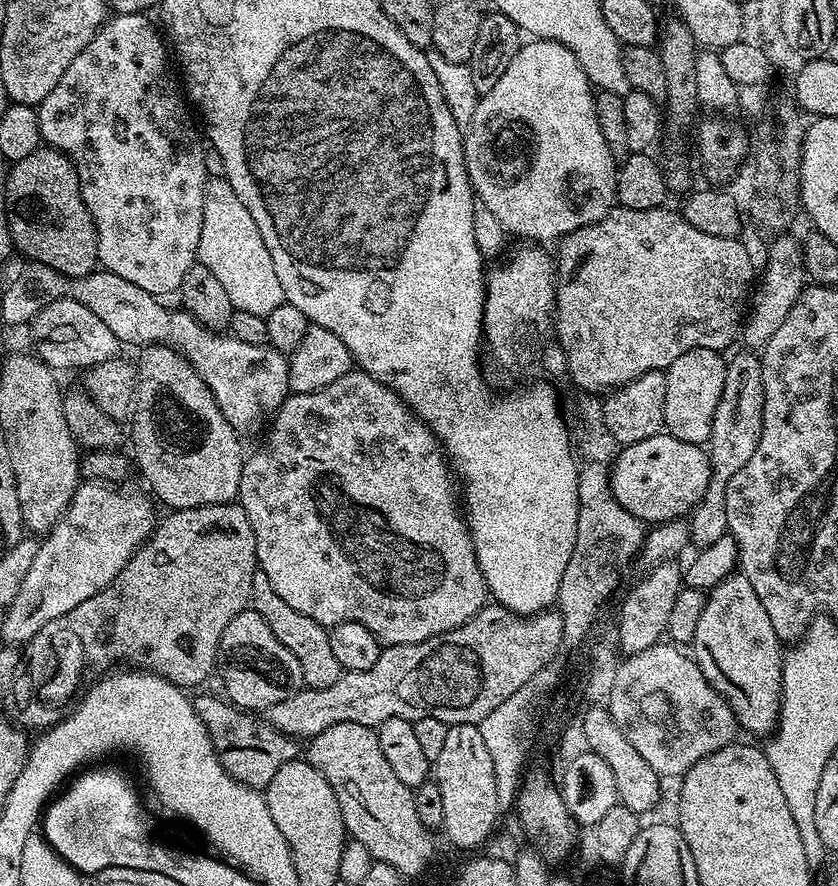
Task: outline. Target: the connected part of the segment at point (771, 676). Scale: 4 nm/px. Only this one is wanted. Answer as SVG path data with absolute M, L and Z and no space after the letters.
M730 575L707 593L690 652L709 684L724 696L737 725L756 736L771 737L780 718L782 642L774 634L774 626L758 594L754 594L754 586L744 575Z

